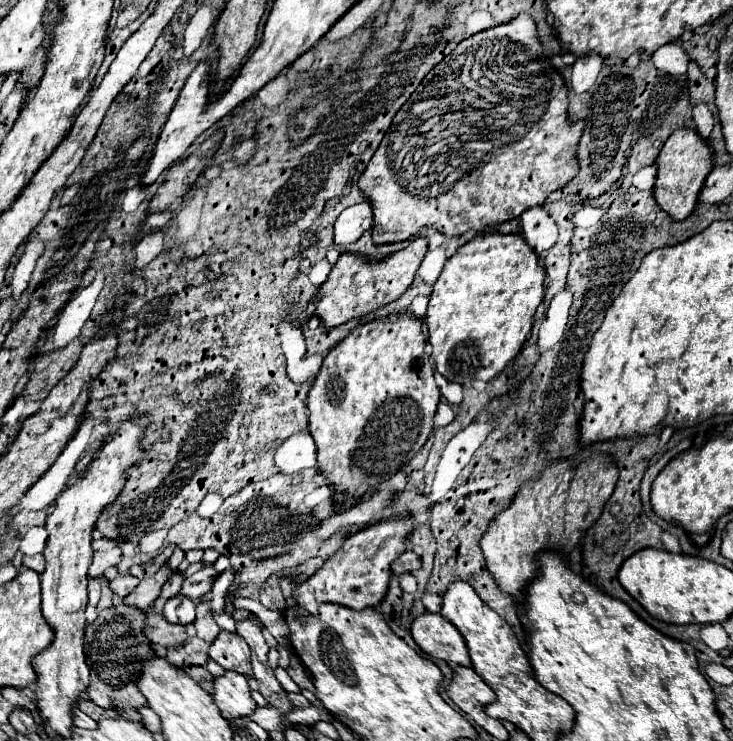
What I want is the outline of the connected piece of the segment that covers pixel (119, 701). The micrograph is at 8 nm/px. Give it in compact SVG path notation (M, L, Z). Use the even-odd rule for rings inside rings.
M114 605L102 609L94 623L86 625L84 637L84 653L86 663L90 667L90 685L88 697L104 707L104 709L126 709L126 707L142 707L146 705L144 695L138 689L138 677L144 663L156 659L150 639L144 635L144 619L146 613L132 605Z

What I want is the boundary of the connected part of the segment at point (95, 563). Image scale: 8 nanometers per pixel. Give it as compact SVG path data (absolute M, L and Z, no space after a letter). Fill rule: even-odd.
M108 539L94 541L92 549L94 549L94 559L92 559L90 569L88 569L90 577L100 577L108 567L118 565L120 555L122 555L116 541L108 541Z

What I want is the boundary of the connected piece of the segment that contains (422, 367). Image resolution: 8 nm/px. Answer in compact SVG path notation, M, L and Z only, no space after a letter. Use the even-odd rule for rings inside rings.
M410 313L364 323L330 349L322 361L312 389L308 391L310 433L318 447L318 471L328 477L328 483L338 495L350 493L360 497L370 487L390 479L422 449L432 433L432 419L440 401L440 389L434 381L430 359L424 353L426 337L420 327L422 319Z

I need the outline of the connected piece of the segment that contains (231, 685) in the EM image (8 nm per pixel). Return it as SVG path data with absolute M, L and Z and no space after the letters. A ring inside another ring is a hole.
M226 671L222 677L214 679L212 699L214 699L216 707L220 709L222 717L228 721L246 717L258 707L250 695L246 677L240 673L234 673L234 671Z

